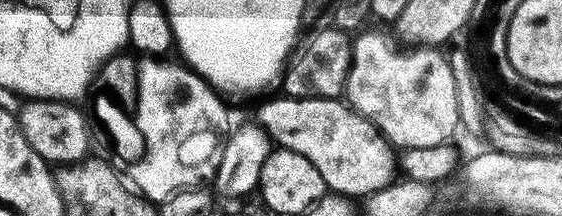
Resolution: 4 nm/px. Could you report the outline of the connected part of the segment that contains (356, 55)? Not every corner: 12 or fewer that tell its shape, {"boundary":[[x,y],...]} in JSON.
{"boundary":[[353,41],[345,97],[400,150],[461,124],[448,58]]}

